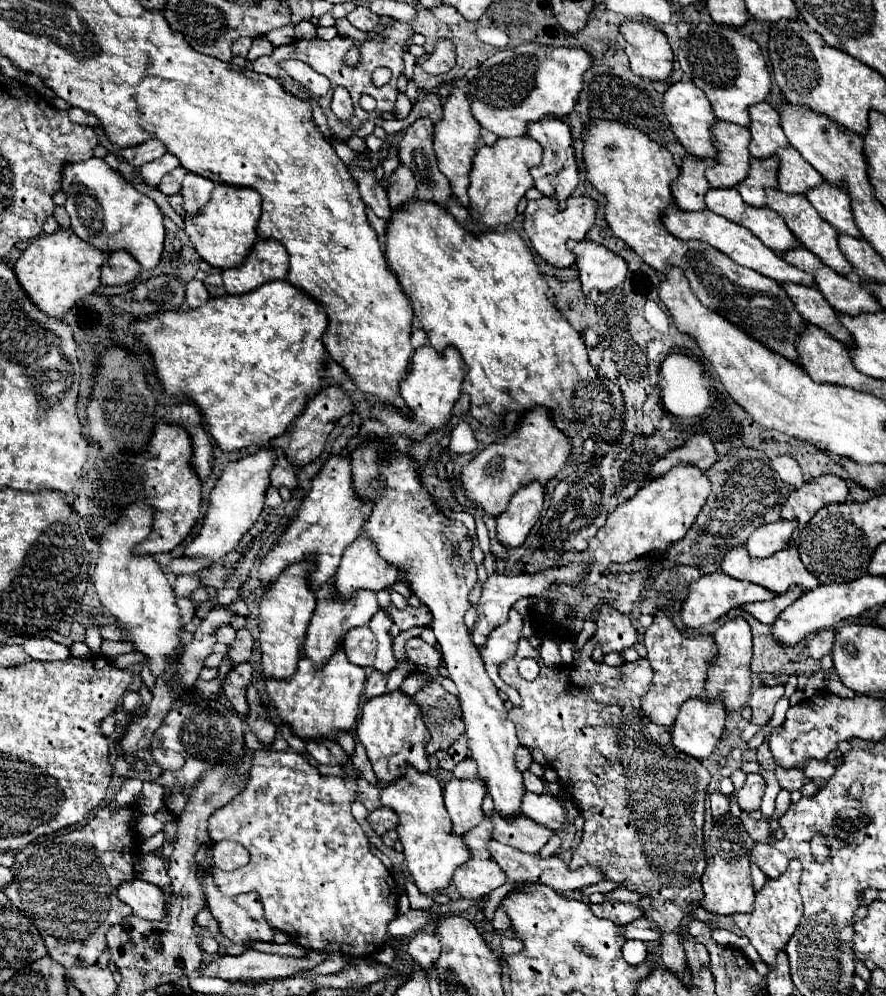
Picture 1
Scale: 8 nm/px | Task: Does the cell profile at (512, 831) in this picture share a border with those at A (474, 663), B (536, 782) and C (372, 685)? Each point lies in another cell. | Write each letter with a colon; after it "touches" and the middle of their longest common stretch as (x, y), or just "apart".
A: touches (506, 816)
B: apart
C: apart

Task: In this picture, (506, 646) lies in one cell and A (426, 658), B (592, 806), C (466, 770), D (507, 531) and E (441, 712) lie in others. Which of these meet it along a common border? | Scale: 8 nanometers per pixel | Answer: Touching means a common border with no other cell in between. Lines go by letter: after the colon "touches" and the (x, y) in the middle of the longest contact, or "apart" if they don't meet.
A: apart
B: touches (508, 683)
C: apart
D: apart
E: apart

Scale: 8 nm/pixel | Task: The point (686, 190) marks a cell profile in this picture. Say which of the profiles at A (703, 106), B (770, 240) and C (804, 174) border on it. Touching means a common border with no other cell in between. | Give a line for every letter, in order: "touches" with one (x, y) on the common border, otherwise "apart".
A: touches (701, 157)
B: touches (704, 197)
C: apart

